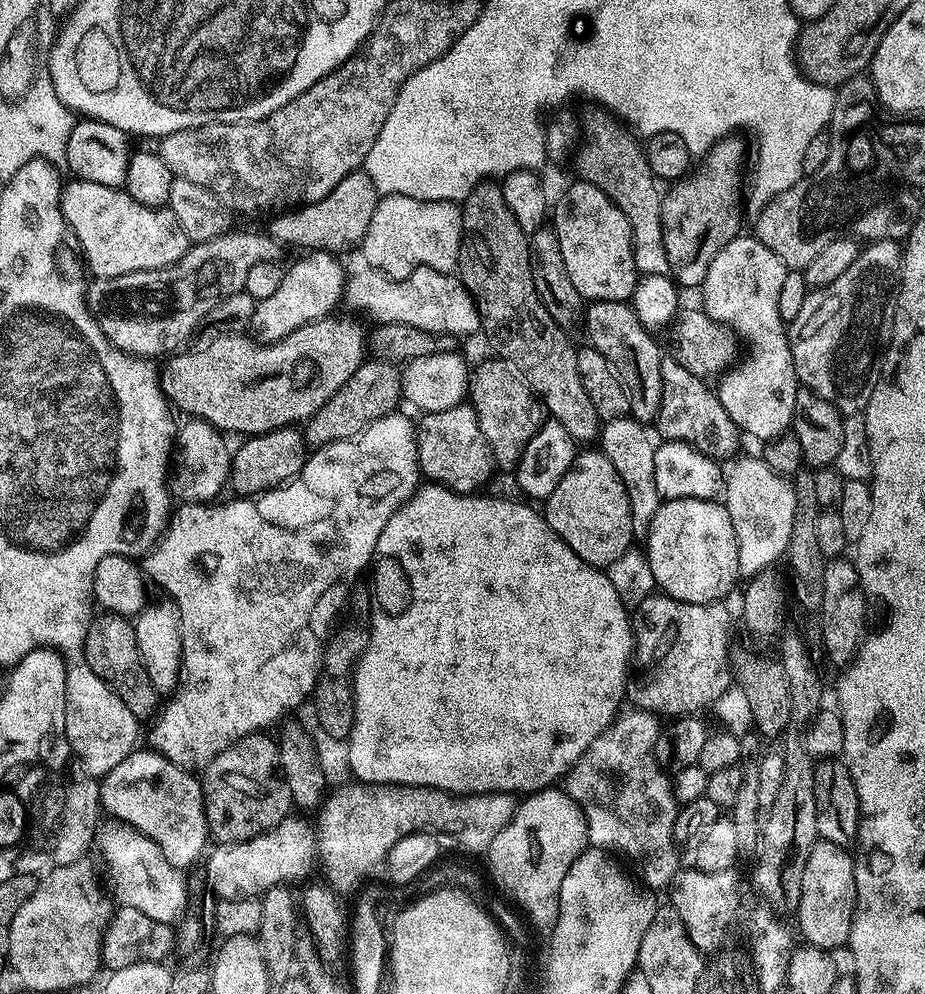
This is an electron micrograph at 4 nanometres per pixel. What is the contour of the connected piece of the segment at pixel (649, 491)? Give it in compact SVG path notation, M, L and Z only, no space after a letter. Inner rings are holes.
M623 416L607 421L598 433L601 452L606 458L610 458L614 470L618 470L618 478L622 478L622 486L626 486L632 515L632 535L636 538L647 535L648 526L662 503L662 497L654 480L656 444L655 441L652 442L648 428L640 432L643 426L645 425L641 421L630 416Z

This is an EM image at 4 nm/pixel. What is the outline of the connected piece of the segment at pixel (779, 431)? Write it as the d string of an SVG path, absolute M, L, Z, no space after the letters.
M741 234L735 236L718 254L706 270L706 276L702 285L704 292L704 303L702 309L710 319L727 326L737 337L745 336L749 340L748 353L744 356L744 361L733 363L719 377L720 388L718 395L722 406L726 406L726 414L734 418L734 422L740 428L741 433L753 436L759 442L775 440L792 427L792 415L794 414L794 398L798 381L794 362L790 354L788 345L788 334L786 322L779 316L779 295L782 289L782 282L785 281L789 268L762 242L752 234Z

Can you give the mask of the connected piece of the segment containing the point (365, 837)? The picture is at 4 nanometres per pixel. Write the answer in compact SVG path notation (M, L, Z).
M351 782L329 791L319 805L316 816L316 856L327 887L337 894L355 893L367 881L367 876L385 863L387 852L399 839L415 832L430 832L453 836L464 848L483 853L494 838L507 826L516 812L517 797L511 792L482 792L476 795L444 792L438 788L423 788L413 784L366 784Z

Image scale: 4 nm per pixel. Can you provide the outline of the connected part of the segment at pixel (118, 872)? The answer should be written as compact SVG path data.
M108 818L96 829L95 851L100 851L102 859L108 863L112 876L116 879L115 899L120 904L134 906L142 910L146 918L154 918L160 924L171 925L180 916L184 903L188 900L188 888L184 885L185 873L170 866L163 850L146 834L136 829L135 824L125 824L123 820Z

